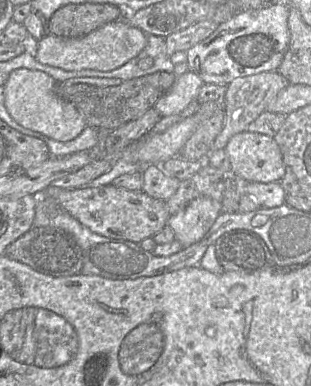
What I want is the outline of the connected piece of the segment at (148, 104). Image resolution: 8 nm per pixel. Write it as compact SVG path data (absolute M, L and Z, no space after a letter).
M158 71L146 76L122 81L120 85L110 87L58 82L56 93L78 109L87 126L95 128L101 133L109 133L138 118L148 109L154 108L158 99L172 87L175 79L176 76L173 73Z

